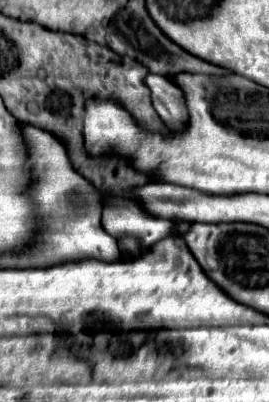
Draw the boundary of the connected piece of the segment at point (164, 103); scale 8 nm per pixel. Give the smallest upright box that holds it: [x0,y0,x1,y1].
[145,75,187,131]

